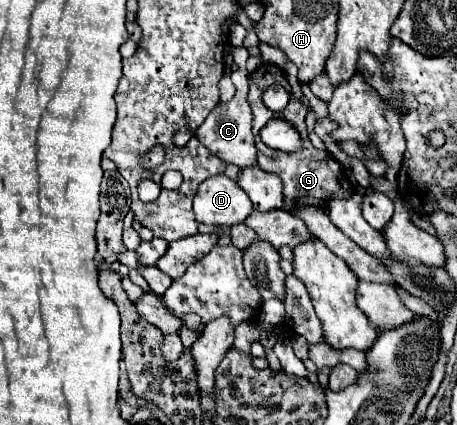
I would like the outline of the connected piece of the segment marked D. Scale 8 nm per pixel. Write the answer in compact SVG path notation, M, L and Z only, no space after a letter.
M218 174L204 180L194 196L196 220L210 226L240 224L252 212L246 192L228 176Z

